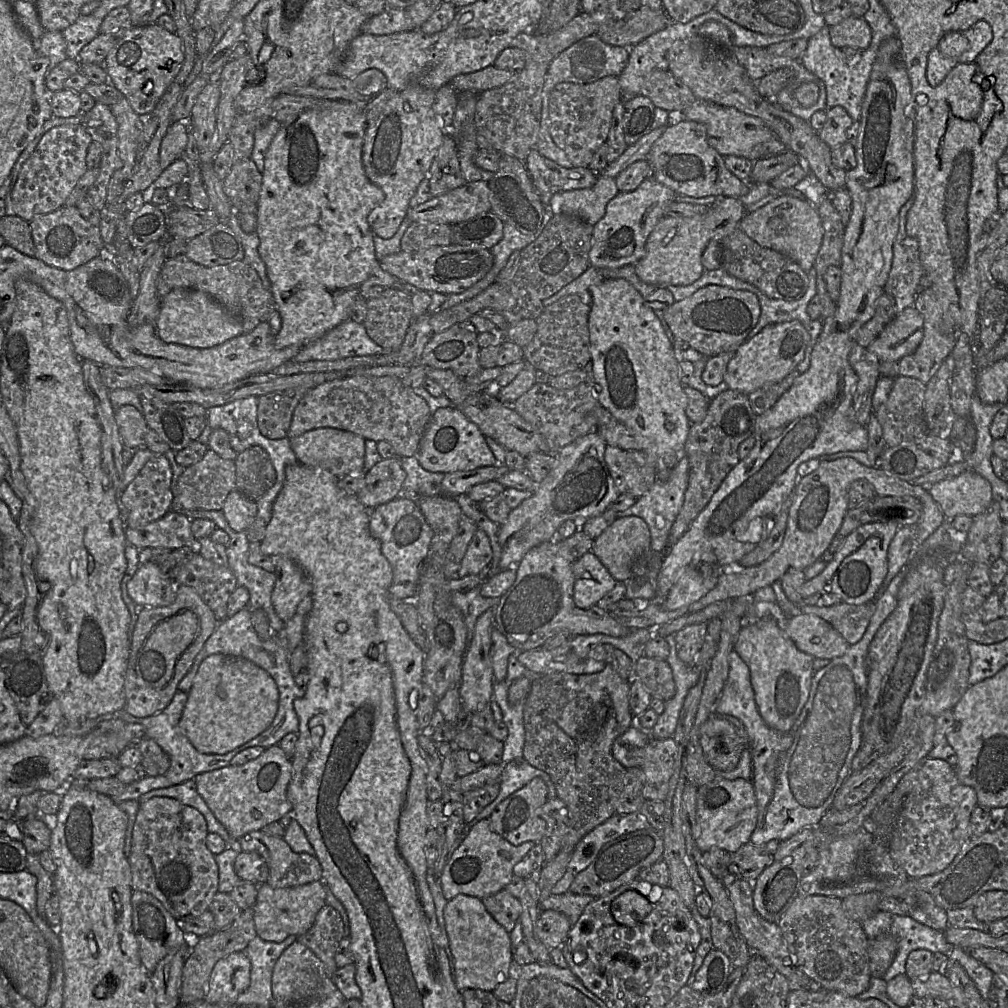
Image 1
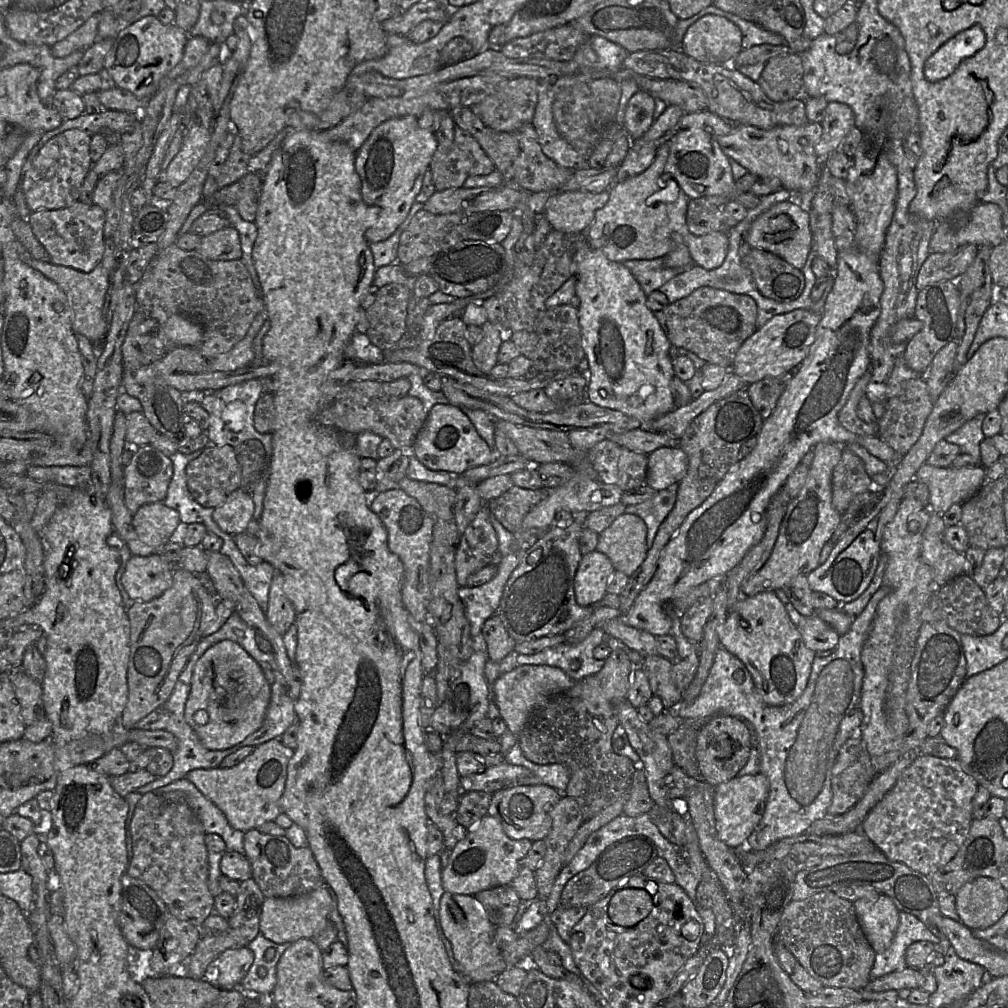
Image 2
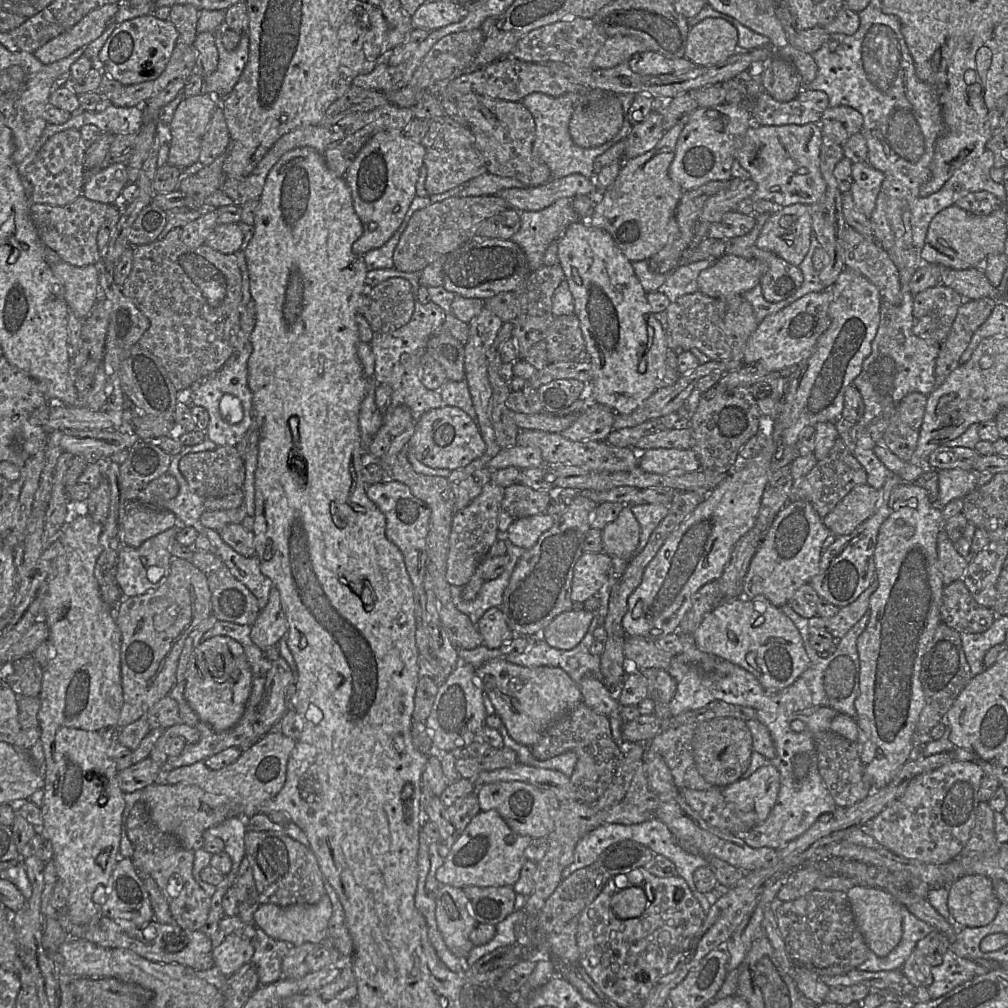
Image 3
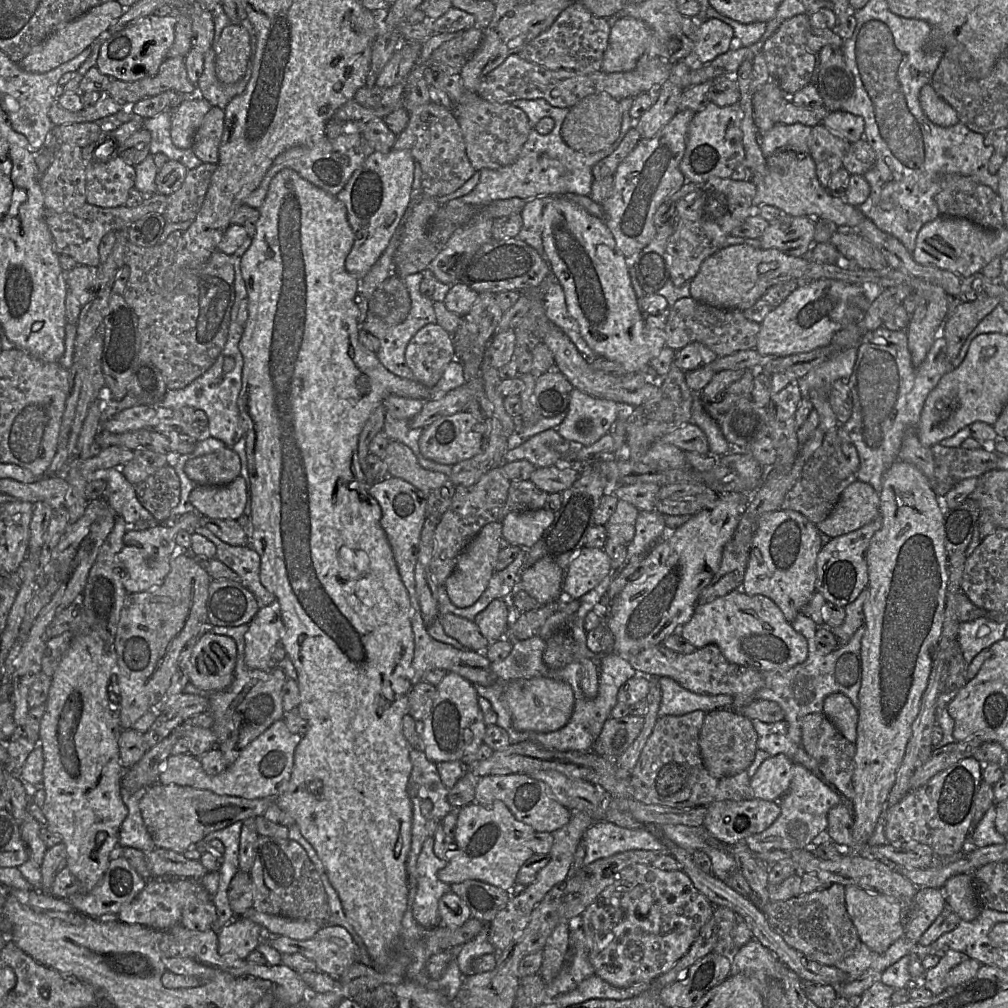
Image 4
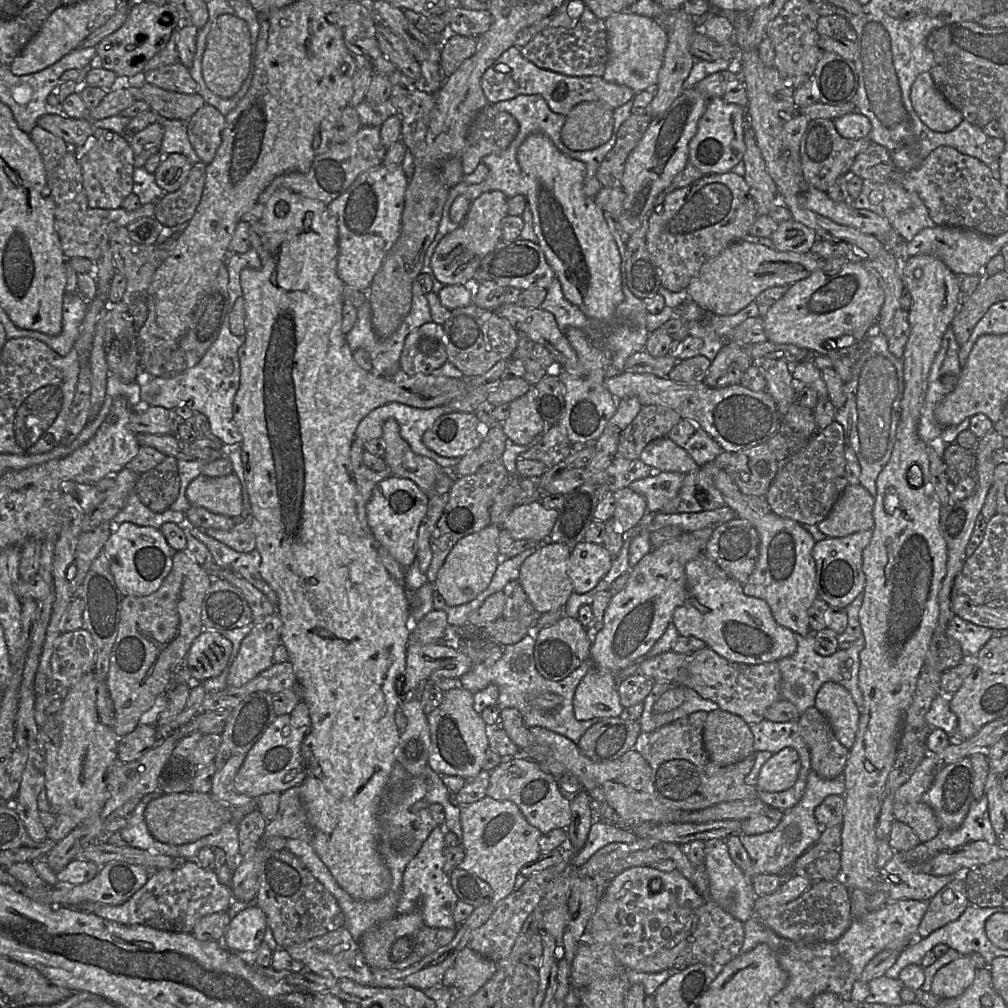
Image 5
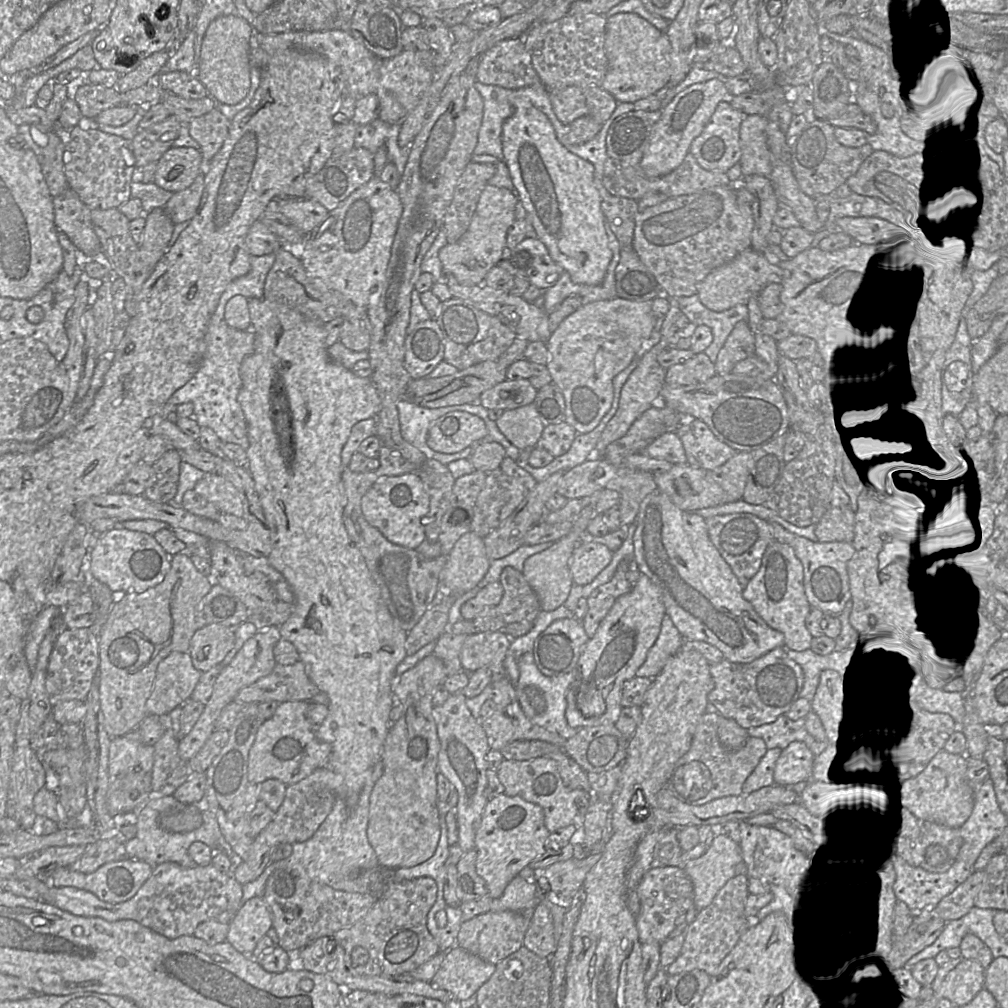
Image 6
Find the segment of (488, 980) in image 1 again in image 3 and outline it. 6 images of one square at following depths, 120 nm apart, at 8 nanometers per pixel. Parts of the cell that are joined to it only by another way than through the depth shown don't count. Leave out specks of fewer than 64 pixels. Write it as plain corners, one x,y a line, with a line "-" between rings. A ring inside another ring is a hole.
441,885
435,894
436,921
451,952
465,959
474,947
470,934
477,925
470,903
462,888

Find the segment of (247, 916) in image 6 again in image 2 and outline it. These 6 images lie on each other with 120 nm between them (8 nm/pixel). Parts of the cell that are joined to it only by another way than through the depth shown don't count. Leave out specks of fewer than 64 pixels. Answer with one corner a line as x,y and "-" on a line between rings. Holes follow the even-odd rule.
247,947
227,949
208,966
208,980
221,989
238,988
254,960

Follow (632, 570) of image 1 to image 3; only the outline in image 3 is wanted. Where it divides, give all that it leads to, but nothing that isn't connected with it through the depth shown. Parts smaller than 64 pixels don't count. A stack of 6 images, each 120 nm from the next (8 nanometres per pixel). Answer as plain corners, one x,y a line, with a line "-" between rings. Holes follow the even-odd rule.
625,505
618,517
602,529
603,551
610,557
630,561
639,545
640,530
638,520

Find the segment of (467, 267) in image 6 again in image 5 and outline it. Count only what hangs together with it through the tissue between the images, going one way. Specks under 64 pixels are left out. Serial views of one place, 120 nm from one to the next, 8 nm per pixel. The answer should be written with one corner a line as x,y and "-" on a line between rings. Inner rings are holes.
501,191
482,193
475,199
468,214
455,230
437,244
430,265
436,278
444,285
465,285
479,267
482,259
501,241
501,222
508,215
508,197

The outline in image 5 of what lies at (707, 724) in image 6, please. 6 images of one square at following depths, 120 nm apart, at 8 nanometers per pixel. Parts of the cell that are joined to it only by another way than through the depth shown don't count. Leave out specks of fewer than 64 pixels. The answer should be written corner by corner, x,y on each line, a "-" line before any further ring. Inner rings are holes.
697,711
652,733
642,732
634,747
651,769
655,797
667,808
696,811
721,802
758,798
761,790
745,782
755,764
755,753
726,766
717,765
710,759
703,741
708,714

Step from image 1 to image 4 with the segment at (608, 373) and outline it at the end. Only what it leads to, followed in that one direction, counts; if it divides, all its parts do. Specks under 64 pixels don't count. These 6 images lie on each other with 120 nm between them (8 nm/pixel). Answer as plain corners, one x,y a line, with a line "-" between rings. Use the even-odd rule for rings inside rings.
553,196
543,209
542,223
545,259
564,290
568,311
578,322
584,340
598,356
624,366
626,374
622,376
622,381
627,390
637,390
648,381
653,381
655,373
650,361
666,346
666,333
664,329
646,325
645,315
632,286
627,258
618,249
605,221
563,196

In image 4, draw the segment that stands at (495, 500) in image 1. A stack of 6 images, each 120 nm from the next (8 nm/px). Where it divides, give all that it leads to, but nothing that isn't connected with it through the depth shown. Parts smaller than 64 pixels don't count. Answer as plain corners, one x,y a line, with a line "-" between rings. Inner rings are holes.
532,481
511,482
507,502
500,512
499,521
512,512
538,510
544,507
548,493
539,489

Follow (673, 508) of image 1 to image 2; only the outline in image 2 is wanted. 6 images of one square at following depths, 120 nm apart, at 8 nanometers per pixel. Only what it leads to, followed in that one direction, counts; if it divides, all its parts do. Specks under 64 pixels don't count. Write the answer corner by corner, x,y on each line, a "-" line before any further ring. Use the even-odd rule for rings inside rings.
672,485
657,493
649,500
625,507
625,512
635,514
643,519
647,526
647,546
653,545
656,534
673,509
677,499
678,485

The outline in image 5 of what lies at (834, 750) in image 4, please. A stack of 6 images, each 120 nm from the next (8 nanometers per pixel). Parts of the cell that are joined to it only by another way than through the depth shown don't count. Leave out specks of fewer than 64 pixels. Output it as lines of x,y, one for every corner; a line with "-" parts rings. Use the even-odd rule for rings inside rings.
813,706
801,714
798,721
810,752
812,771
826,779
843,775
850,749
837,739
825,715

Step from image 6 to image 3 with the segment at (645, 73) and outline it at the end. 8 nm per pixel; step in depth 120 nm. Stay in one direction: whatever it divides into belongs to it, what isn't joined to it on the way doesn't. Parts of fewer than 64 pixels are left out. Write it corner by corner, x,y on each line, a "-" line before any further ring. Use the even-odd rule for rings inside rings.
630,36
607,37
593,59
594,68
612,68
627,62
634,54
644,52
644,45

